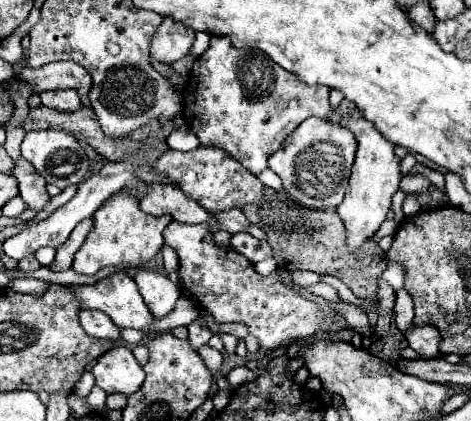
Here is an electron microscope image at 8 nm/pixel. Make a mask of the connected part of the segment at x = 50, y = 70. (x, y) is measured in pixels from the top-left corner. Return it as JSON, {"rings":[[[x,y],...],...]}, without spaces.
{"rings":[[[57,61],[43,65],[39,69],[25,67],[19,75],[23,83],[31,85],[33,95],[39,95],[49,89],[75,89],[85,107],[90,106],[88,92],[92,85],[92,78],[89,73],[73,61]]]}

